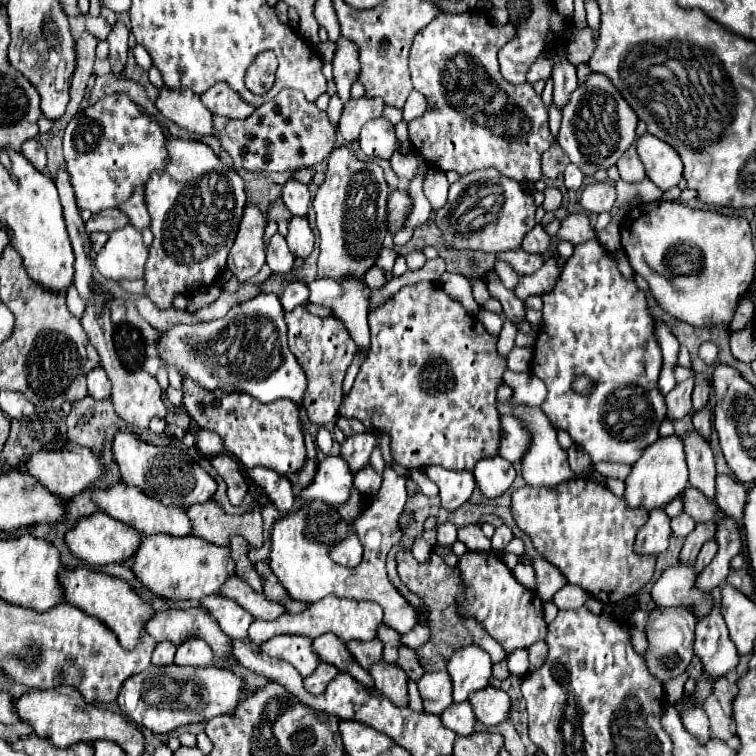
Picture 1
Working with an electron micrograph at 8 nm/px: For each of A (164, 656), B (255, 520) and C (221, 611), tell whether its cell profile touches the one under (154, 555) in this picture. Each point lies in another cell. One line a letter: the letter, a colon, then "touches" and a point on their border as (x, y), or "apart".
A: apart
B: touches (208, 541)
C: touches (209, 594)

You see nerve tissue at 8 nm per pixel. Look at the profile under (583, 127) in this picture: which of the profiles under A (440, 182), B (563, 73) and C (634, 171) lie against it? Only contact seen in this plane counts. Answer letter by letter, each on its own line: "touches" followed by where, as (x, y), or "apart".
A: apart
B: touches (569, 98)
C: touches (624, 152)

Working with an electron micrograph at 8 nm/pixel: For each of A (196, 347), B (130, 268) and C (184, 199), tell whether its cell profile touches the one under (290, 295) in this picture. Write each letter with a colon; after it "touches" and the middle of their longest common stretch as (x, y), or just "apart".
A: touches (280, 305)
B: apart
C: apart

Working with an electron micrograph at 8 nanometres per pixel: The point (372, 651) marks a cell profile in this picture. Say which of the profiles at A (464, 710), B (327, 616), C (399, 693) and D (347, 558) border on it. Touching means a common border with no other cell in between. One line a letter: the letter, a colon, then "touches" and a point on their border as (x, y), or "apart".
A: apart
B: touches (361, 641)
C: touches (375, 663)
D: apart

